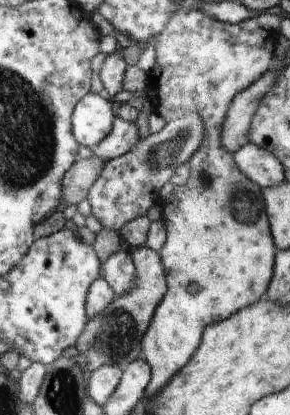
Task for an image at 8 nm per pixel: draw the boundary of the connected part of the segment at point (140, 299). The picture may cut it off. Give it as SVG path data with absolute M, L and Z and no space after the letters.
M143 245L135 248L131 257L136 267L134 286L127 294L116 296L103 312L88 319L87 327L76 345L79 355L84 356L80 361L88 374L101 366L116 365L124 370L133 361L144 359L142 339L168 287L158 252Z

